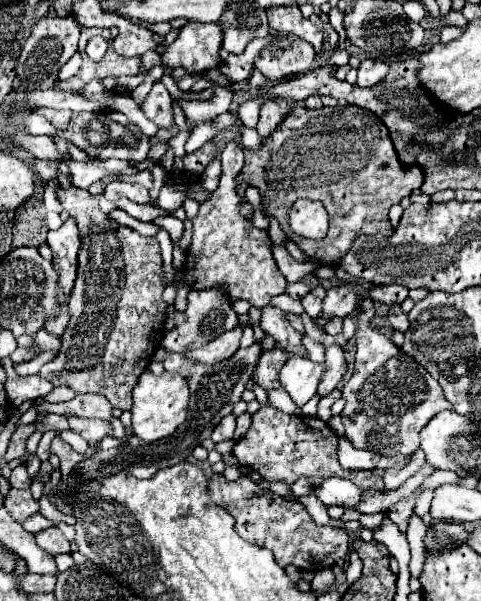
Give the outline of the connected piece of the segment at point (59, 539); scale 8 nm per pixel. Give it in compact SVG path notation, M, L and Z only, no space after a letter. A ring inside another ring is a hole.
M48 527L46 531L36 533L36 543L40 543L40 547L44 547L44 551L48 551L50 555L70 553L70 543L58 527Z

